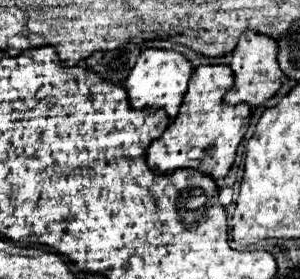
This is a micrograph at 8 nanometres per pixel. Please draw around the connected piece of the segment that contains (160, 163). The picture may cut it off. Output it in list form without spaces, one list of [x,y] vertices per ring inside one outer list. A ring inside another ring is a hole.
[[[227,64],[195,68],[179,114],[171,120],[161,138],[151,142],[147,150],[147,166],[159,174],[179,168],[193,168],[211,174],[215,180],[227,176],[233,166],[237,146],[247,132],[251,114],[249,106],[227,106],[223,102],[223,96],[231,86],[233,74]]]

